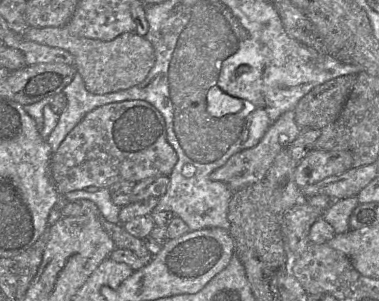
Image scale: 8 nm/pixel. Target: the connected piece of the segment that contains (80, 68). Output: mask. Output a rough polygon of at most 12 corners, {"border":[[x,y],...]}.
{"border":[[66,27],[28,28],[26,40],[71,53],[92,94],[138,85],[156,59],[136,32],[111,41]]}

